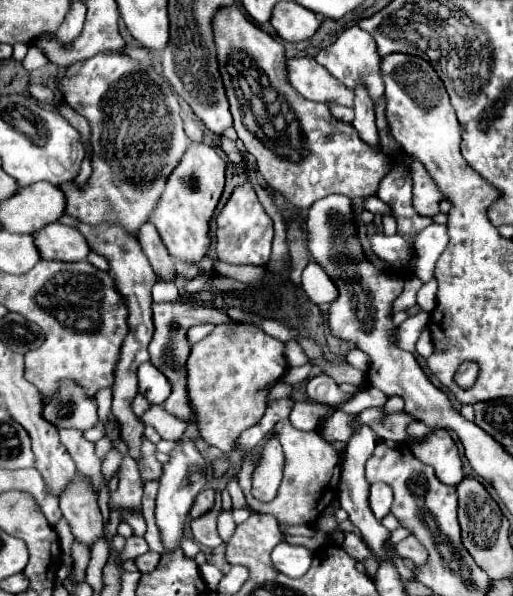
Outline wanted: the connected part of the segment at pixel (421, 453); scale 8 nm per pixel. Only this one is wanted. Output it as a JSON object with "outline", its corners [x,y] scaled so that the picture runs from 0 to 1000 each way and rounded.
{"outline":[[[848,723],[828,743],[801,747],[801,753],[817,773],[848,787],[860,810],[895,814],[903,807],[895,757],[875,723]]]}

